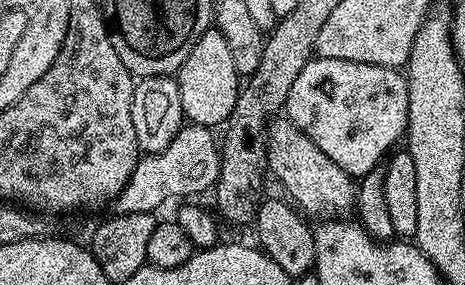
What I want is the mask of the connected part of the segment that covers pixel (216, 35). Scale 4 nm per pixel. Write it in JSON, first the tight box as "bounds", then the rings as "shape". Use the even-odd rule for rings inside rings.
{"bounds":[174,26,242,129],"shape":[[[209,26],[202,34],[202,38],[194,42],[194,50],[186,54],[186,62],[182,62],[174,79],[178,86],[178,98],[182,98],[185,121],[210,129],[215,129],[216,124],[223,125],[228,121],[234,110],[234,102],[238,102],[242,87],[242,78],[238,70],[234,70],[230,46],[214,26]]]}

